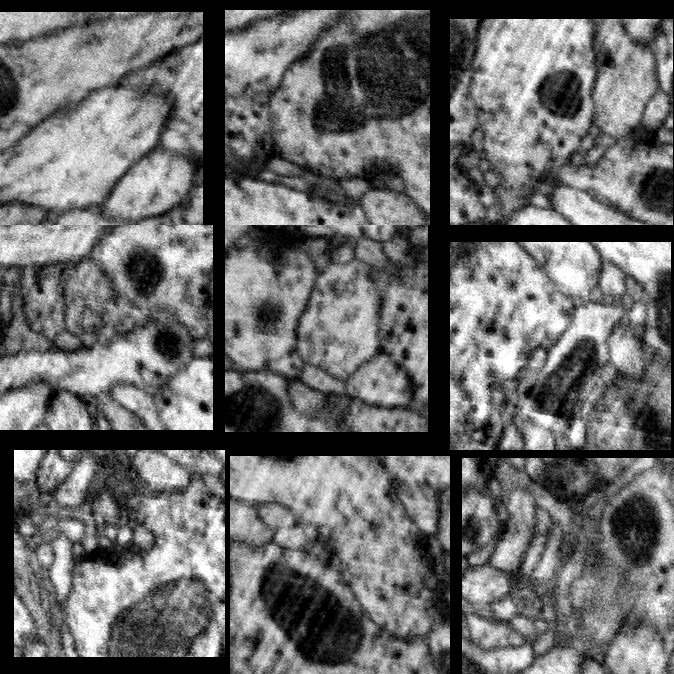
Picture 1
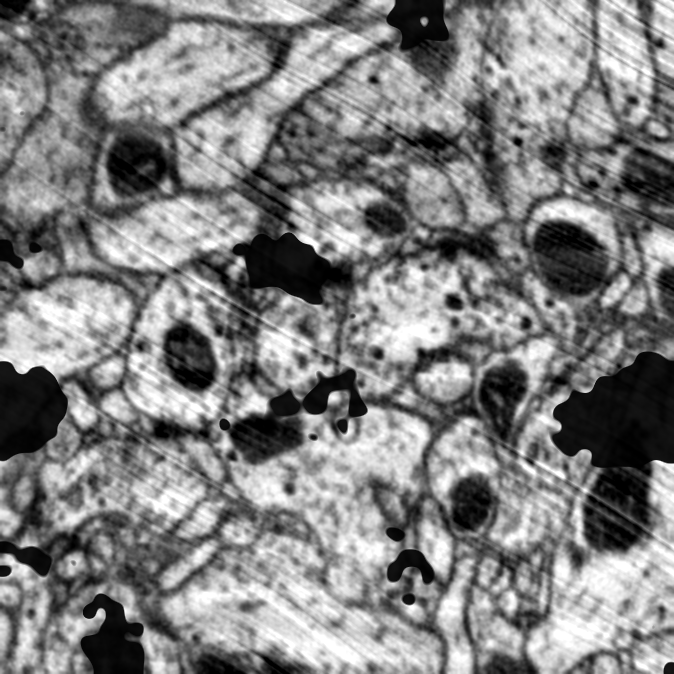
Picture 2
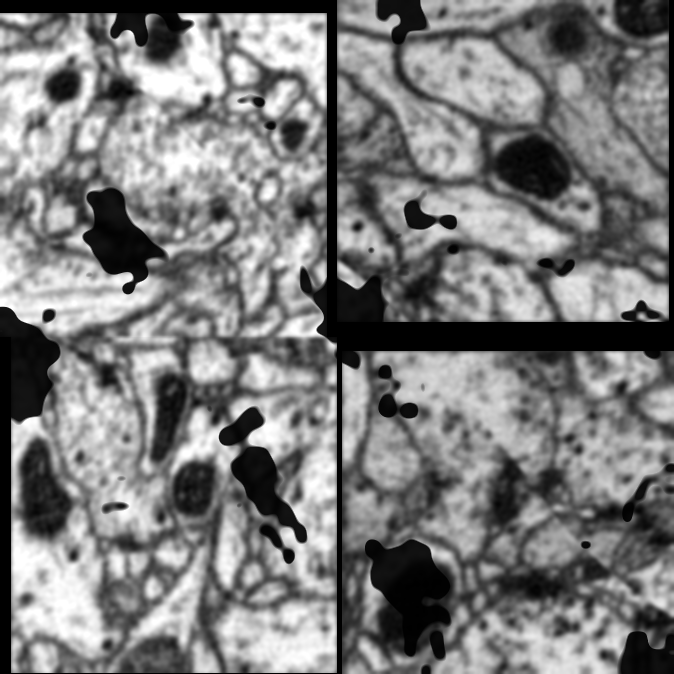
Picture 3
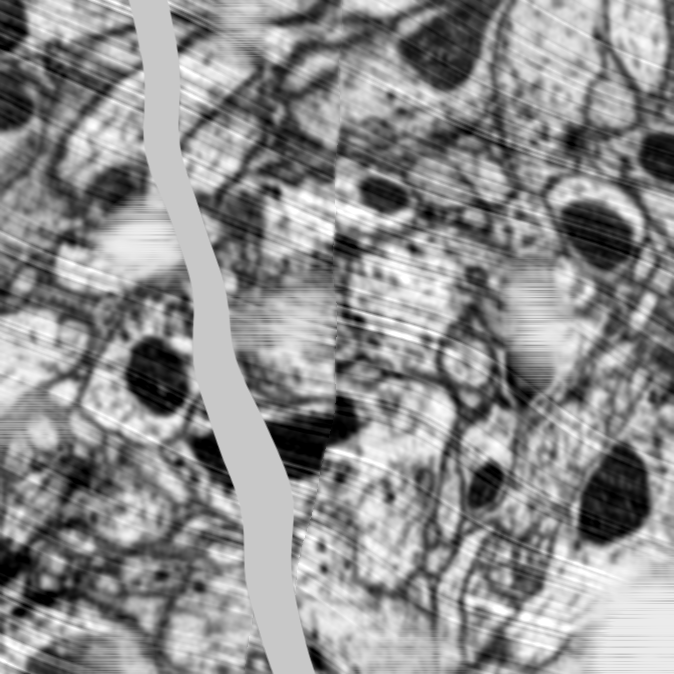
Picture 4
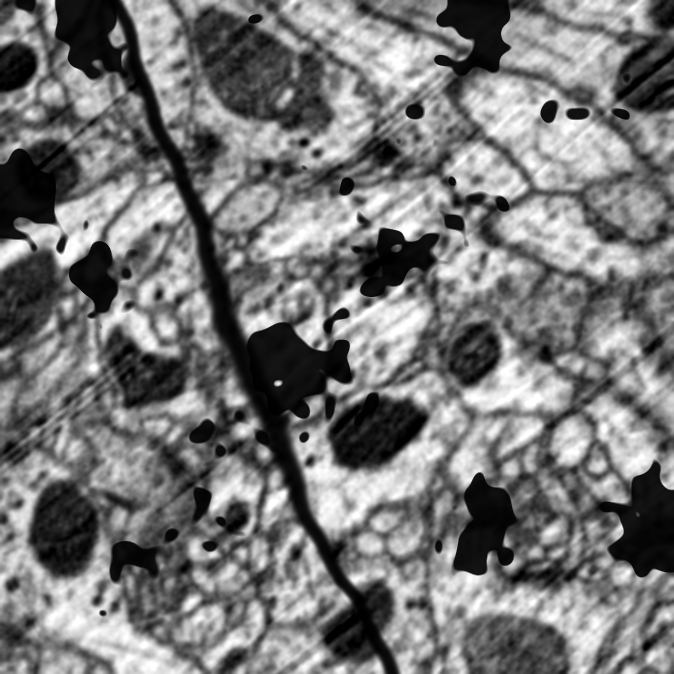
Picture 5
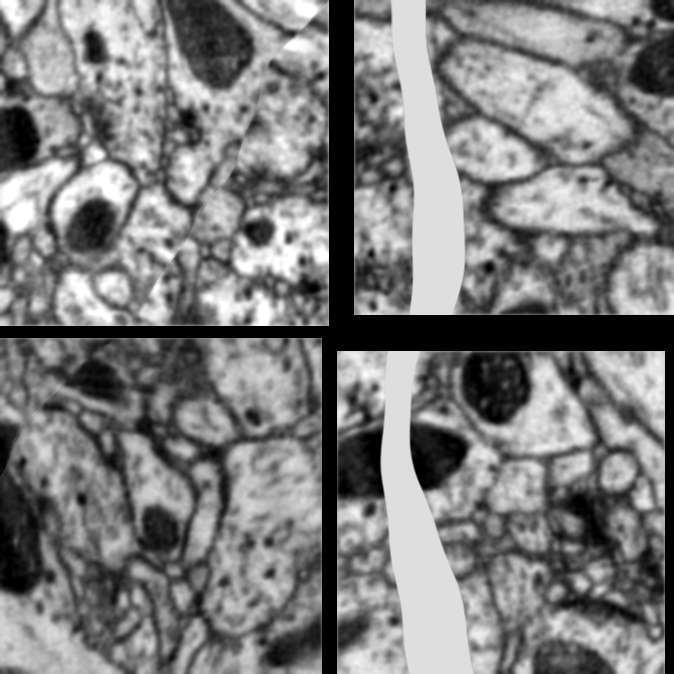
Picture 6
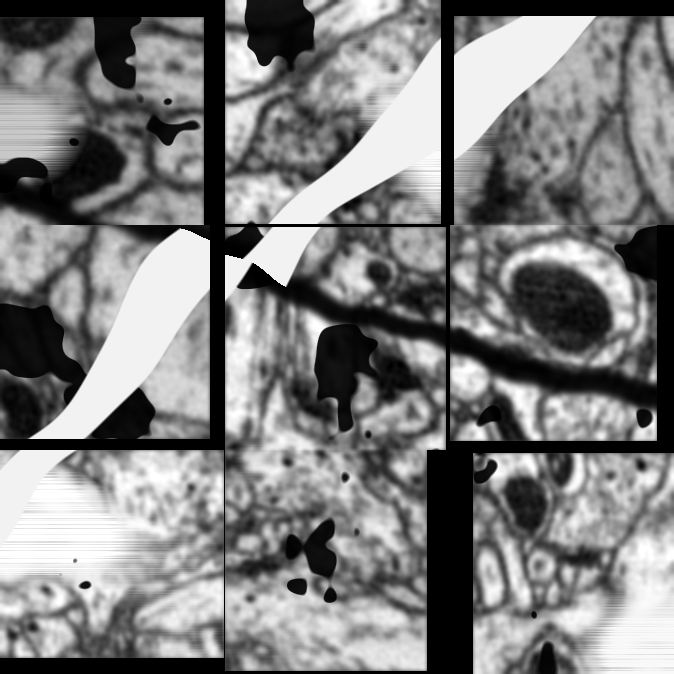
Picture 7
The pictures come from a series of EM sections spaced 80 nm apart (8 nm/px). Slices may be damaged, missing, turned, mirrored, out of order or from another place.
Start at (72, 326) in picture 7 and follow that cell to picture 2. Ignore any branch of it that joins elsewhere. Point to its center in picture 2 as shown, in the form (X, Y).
(105, 376)

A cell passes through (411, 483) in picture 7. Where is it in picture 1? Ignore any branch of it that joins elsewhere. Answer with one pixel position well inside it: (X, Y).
(234, 425)

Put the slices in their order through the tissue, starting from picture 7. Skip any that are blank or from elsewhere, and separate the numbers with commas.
7, 3, 2, 4, 6, 5, 1

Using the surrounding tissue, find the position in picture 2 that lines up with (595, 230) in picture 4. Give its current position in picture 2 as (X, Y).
(566, 255)

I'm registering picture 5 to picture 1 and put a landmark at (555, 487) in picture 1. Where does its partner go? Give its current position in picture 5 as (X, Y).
(152, 483)

